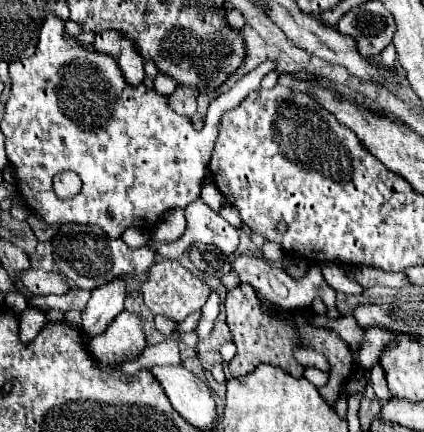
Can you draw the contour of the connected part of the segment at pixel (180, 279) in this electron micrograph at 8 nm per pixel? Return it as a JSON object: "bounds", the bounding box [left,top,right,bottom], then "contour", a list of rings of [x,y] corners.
{"bounds":[141,261,211,323],"contour":[[[161,261],[161,263],[155,263],[149,269],[149,277],[143,283],[143,287],[141,287],[143,303],[151,311],[159,311],[159,313],[167,315],[175,323],[181,323],[189,315],[193,315],[195,311],[199,311],[205,305],[209,293],[211,293],[211,289],[205,285],[205,281],[197,279],[195,275],[191,275],[185,267],[179,265],[179,261]]]}

